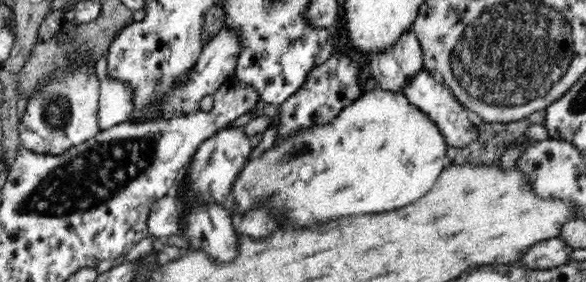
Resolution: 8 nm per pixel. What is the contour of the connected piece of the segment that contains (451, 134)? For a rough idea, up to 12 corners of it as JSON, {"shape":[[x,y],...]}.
{"shape":[[428,71],[401,93],[436,122],[447,146],[480,135],[475,118]]}

